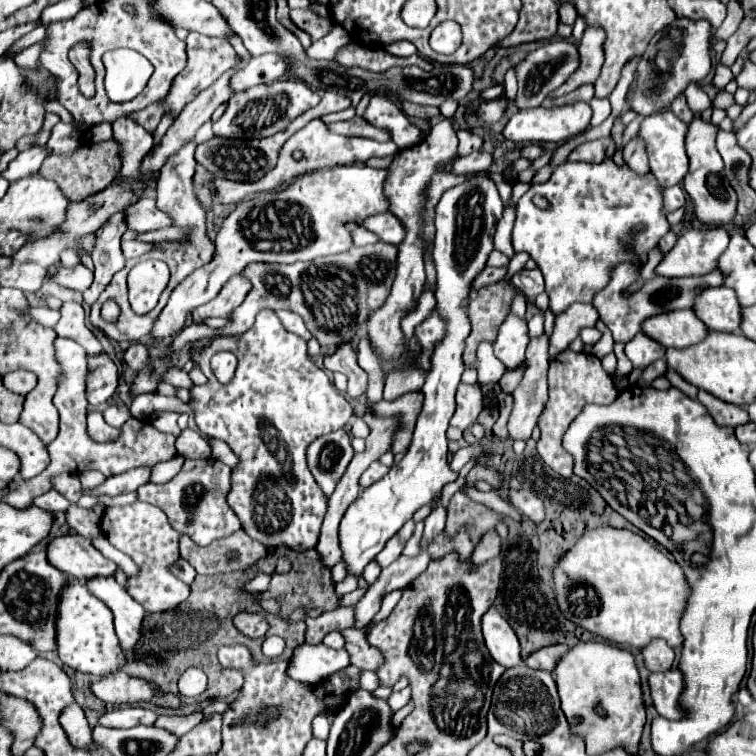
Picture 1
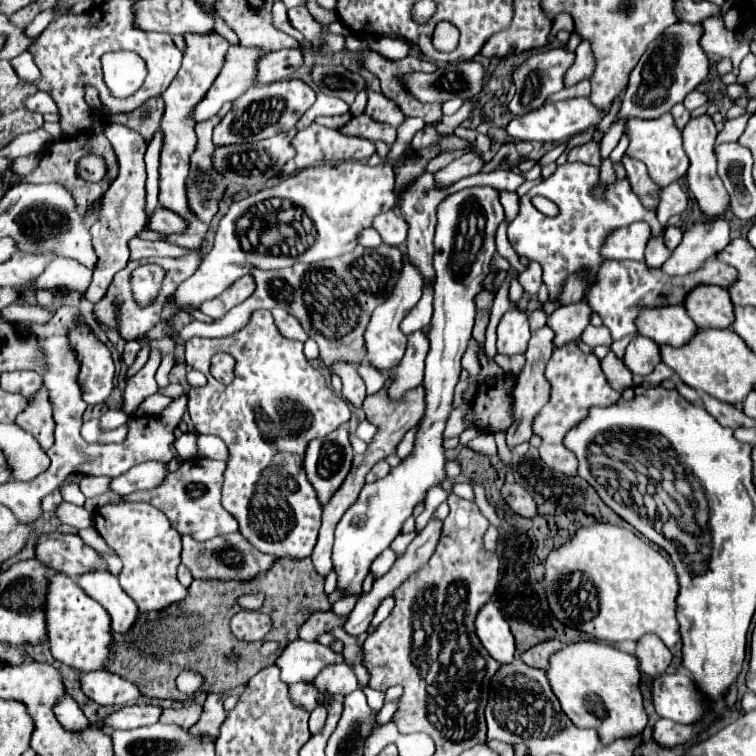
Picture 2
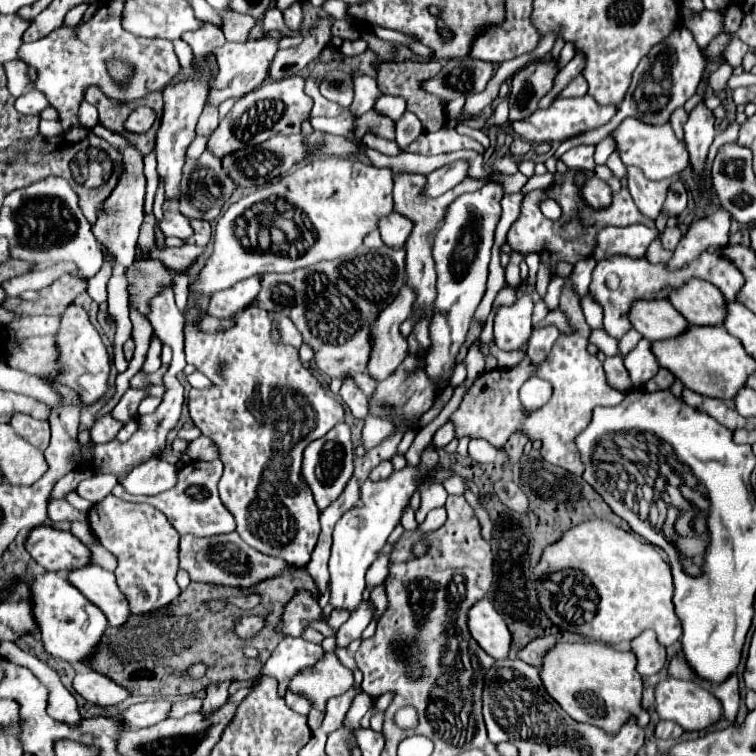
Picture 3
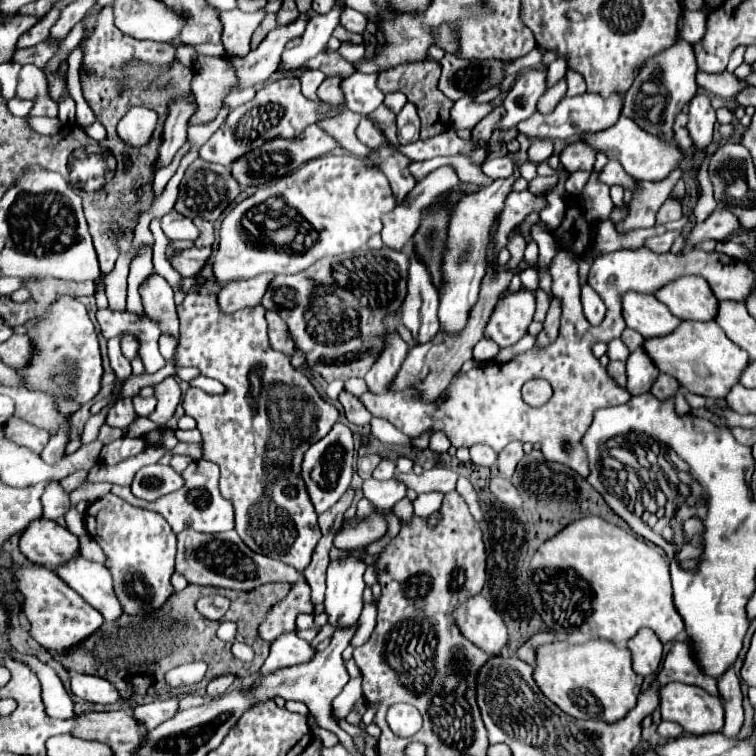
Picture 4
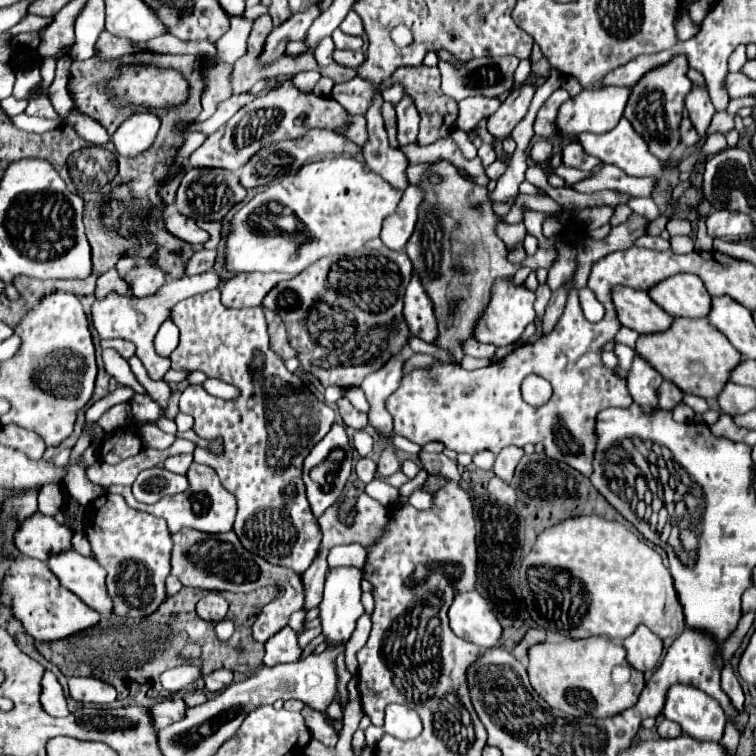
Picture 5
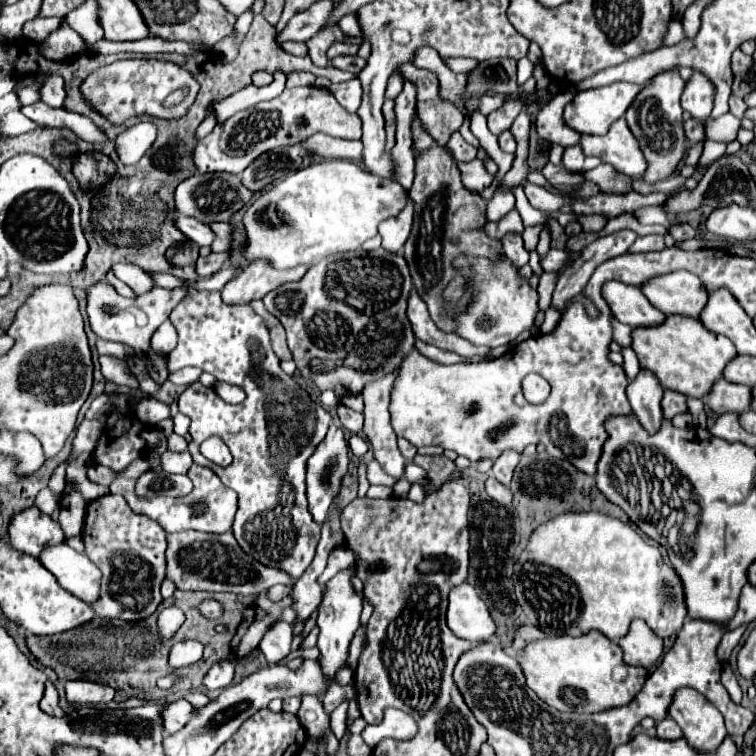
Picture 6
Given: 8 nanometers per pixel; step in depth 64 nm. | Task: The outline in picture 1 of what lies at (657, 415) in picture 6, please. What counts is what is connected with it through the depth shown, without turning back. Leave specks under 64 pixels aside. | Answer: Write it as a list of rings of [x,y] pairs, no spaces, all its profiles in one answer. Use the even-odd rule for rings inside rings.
[[[638,332],[638,334],[626,344],[624,350],[626,350],[626,356],[632,360],[634,368],[644,368],[644,366],[648,366],[650,362],[658,360],[660,356],[664,356],[664,352],[666,352],[664,346],[660,346],[656,340],[648,338],[648,336],[642,334],[642,332]]]

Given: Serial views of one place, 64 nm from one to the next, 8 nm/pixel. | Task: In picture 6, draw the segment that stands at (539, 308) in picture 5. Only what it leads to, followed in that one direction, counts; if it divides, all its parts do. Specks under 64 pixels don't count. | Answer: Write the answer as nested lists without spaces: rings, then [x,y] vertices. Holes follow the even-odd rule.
[[[544,272],[540,278],[540,284],[538,284],[538,296],[540,296],[538,308],[540,310],[548,310],[554,286],[556,286],[556,272]]]

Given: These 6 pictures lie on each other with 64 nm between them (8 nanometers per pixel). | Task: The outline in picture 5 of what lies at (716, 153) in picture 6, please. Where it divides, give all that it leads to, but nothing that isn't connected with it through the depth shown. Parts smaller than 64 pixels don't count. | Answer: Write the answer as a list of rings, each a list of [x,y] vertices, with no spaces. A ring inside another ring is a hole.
[[[716,133],[706,138],[702,153],[704,155],[716,154],[727,148],[727,141],[724,135]]]

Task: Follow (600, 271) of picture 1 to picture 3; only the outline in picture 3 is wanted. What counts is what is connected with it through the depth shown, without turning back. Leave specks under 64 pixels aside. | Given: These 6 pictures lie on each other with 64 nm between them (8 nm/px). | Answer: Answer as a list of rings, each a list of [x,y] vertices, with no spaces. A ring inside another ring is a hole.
[[[566,170],[564,174],[562,172],[556,172],[554,174],[554,182],[548,186],[548,188],[540,188],[540,190],[532,190],[524,196],[522,200],[522,208],[520,208],[520,216],[518,220],[512,224],[512,228],[508,230],[508,244],[512,250],[516,250],[518,254],[522,256],[528,256],[532,252],[536,254],[542,254],[542,252],[548,252],[548,266],[550,266],[550,278],[556,276],[556,266],[560,262],[568,262],[568,264],[576,264],[578,260],[584,260],[584,258],[592,258],[594,256],[594,248],[596,248],[596,236],[598,232],[602,230],[602,224],[604,228],[606,226],[612,226],[612,224],[636,224],[636,222],[642,222],[650,228],[654,228],[654,220],[642,216],[642,212],[636,208],[632,196],[628,194],[628,188],[622,188],[620,192],[614,192],[612,194],[612,204],[608,208],[592,208],[584,196],[582,196],[582,188],[584,186],[578,186],[576,184],[576,174],[582,172],[586,176],[586,180],[590,176],[594,176],[592,170]],[[544,198],[552,198],[560,204],[562,208],[562,216],[552,222],[548,218],[544,218],[544,214],[540,212],[538,208],[538,202],[544,200]]]

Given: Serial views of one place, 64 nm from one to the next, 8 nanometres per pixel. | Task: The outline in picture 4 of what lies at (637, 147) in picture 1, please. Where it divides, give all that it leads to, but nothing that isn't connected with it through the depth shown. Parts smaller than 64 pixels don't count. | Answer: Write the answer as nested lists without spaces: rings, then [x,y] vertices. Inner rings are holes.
[[[674,170],[666,180],[660,182],[644,182],[636,180],[636,190],[632,190],[630,202],[630,216],[616,224],[620,232],[636,230],[636,228],[650,228],[656,224],[656,212],[670,196],[674,184],[680,178],[680,170]]]

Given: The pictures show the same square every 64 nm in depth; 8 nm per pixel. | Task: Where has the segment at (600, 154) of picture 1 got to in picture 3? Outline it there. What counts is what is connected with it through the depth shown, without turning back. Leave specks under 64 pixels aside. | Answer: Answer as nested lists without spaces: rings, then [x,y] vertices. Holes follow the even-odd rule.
[[[588,144],[574,146],[574,148],[570,148],[570,150],[562,156],[562,162],[564,162],[568,168],[594,170],[594,168],[596,168],[596,162],[594,162],[594,146],[588,146]]]

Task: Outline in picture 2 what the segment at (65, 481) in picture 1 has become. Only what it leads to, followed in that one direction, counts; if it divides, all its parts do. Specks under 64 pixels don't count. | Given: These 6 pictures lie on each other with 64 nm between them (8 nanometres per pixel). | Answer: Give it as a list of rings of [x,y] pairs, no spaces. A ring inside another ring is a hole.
[[[66,480],[64,484],[60,484],[60,494],[66,502],[76,504],[76,506],[82,506],[86,500],[86,496],[78,488],[78,482],[72,482],[72,480]]]

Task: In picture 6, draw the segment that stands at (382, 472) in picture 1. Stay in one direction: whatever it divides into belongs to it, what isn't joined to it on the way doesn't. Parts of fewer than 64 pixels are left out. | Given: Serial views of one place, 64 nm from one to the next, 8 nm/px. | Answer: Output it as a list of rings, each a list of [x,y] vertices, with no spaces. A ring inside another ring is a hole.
[[[398,370],[364,386],[364,390],[362,390],[364,418],[366,418],[364,434],[370,442],[370,446],[374,450],[374,458],[380,462],[382,470],[394,478],[402,478],[406,460],[402,458],[402,454],[396,446],[396,432],[390,426],[390,414],[388,414],[390,392],[392,392],[392,382],[396,380],[396,374],[398,374]]]

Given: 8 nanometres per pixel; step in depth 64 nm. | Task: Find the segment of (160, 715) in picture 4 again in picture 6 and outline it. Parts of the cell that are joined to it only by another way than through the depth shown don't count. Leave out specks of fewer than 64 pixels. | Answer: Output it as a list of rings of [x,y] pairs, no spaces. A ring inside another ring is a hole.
[[[178,698],[174,702],[164,702],[162,718],[164,718],[164,730],[168,734],[174,734],[182,726],[186,726],[188,720],[192,718],[192,706],[184,698]]]

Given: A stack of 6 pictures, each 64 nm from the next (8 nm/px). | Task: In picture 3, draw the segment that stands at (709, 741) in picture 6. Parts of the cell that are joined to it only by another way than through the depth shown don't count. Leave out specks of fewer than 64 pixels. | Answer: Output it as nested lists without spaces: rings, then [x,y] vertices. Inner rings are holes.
[[[666,678],[656,686],[654,696],[658,716],[680,724],[686,732],[702,730],[720,718],[720,702],[698,680]]]

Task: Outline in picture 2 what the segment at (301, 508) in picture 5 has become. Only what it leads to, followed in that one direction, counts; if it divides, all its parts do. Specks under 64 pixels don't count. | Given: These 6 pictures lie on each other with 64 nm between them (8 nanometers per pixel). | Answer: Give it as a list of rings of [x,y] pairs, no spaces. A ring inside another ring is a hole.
[[[256,310],[250,324],[228,338],[194,338],[186,342],[186,364],[208,378],[206,386],[188,392],[188,412],[194,428],[198,434],[214,434],[222,438],[230,450],[224,474],[222,506],[232,512],[240,524],[240,532],[254,548],[276,558],[290,556],[296,560],[312,554],[322,524],[320,500],[316,500],[316,490],[304,474],[304,450],[310,440],[328,436],[340,424],[350,420],[350,404],[332,392],[326,384],[326,376],[306,360],[302,348],[302,342],[284,338],[278,332],[270,310]],[[216,352],[232,352],[236,358],[234,382],[228,386],[220,384],[210,374],[210,358]]]

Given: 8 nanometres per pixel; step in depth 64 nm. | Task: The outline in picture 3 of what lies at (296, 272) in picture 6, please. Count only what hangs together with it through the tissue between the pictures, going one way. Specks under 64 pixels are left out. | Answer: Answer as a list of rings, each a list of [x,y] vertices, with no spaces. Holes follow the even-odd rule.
[[[252,276],[246,278],[244,282],[238,282],[236,286],[216,292],[210,298],[210,304],[206,308],[206,312],[214,318],[228,318],[230,314],[234,314],[236,310],[244,310],[250,302],[254,302],[256,294],[260,292],[260,278]]]

